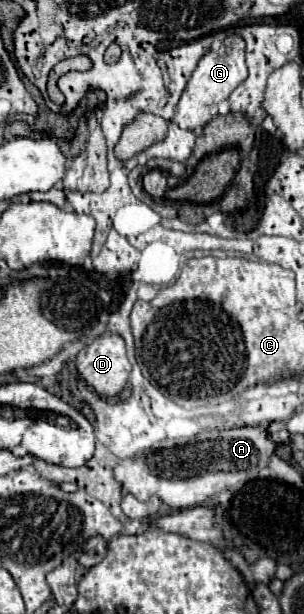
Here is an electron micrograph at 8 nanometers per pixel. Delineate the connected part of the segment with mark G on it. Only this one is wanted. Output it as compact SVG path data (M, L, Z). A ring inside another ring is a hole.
M229 34L221 48L217 52L207 52L191 80L187 82L187 88L183 90L183 96L175 108L175 122L181 126L181 128L187 128L187 130L201 130L209 120L213 120L217 116L217 104L225 98L231 96L231 92L247 78L247 64L245 64L245 42L239 34Z

